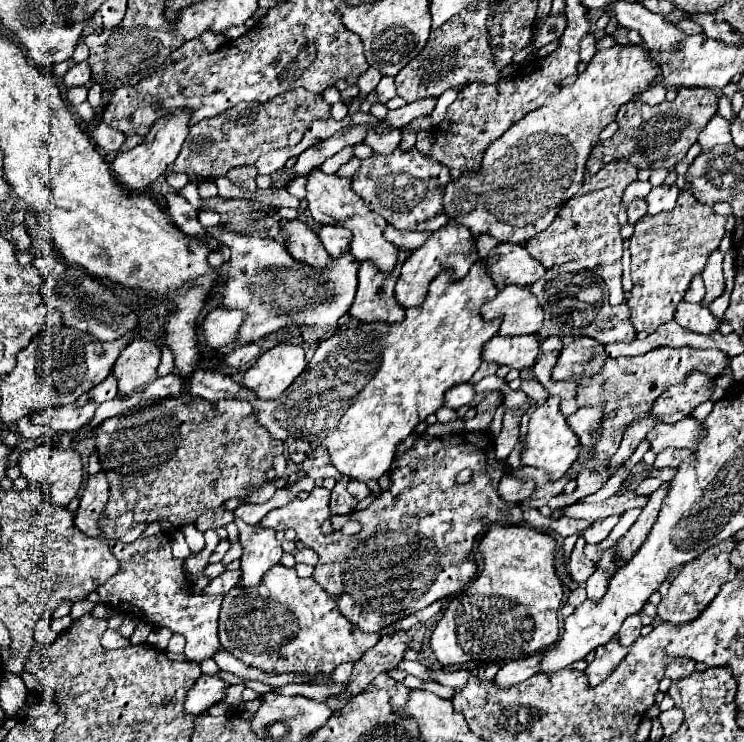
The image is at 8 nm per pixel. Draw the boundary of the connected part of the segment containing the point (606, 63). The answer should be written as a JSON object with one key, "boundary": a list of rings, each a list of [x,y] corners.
{"boundary":[[[615,44],[613,48],[597,50],[593,60],[587,64],[585,72],[581,72],[575,80],[575,84],[565,86],[557,94],[549,96],[543,106],[525,114],[501,138],[489,144],[479,170],[465,172],[461,178],[451,180],[449,186],[445,186],[443,208],[449,220],[453,220],[459,226],[467,226],[473,232],[473,236],[487,232],[495,236],[499,242],[525,244],[525,240],[529,240],[533,234],[539,234],[553,222],[557,210],[569,200],[569,196],[579,192],[583,184],[585,162],[593,146],[597,144],[601,130],[615,120],[615,114],[623,104],[651,88],[657,76],[659,64],[645,52],[643,44]]]}

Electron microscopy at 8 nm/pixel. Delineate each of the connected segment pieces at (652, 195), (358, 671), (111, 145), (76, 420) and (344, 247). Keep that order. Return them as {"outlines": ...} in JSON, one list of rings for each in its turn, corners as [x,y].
{"outlines":[[[[663,184],[663,186],[653,188],[653,190],[647,194],[647,198],[645,198],[645,202],[647,202],[647,206],[649,206],[647,212],[649,212],[649,214],[661,214],[661,212],[673,210],[677,196],[679,196],[679,188],[677,188],[675,184],[673,184],[673,186]]],[[[393,632],[393,634],[385,634],[371,650],[367,650],[363,656],[361,656],[361,660],[355,664],[355,668],[353,668],[353,674],[351,674],[351,678],[349,678],[349,688],[347,688],[347,692],[345,692],[345,696],[349,698],[349,696],[355,696],[355,694],[359,694],[361,690],[365,690],[365,686],[377,676],[377,674],[381,674],[381,672],[387,672],[387,670],[393,670],[399,662],[401,662],[401,658],[403,658],[403,652],[405,652],[405,648],[407,648],[407,638],[403,636],[403,632],[401,632],[401,636],[399,636],[399,632]]],[[[97,122],[91,130],[91,136],[97,142],[97,146],[101,146],[107,152],[119,152],[125,142],[125,134],[105,126],[105,122]]],[[[111,374],[103,384],[99,384],[89,394],[83,394],[77,402],[63,406],[61,410],[54,408],[51,416],[51,418],[53,417],[51,428],[61,432],[81,430],[85,424],[89,424],[93,420],[97,406],[105,400],[111,400],[113,394],[115,394],[115,382],[113,382],[113,374]]],[[[325,224],[319,228],[317,232],[321,244],[325,246],[325,250],[335,258],[335,256],[341,256],[341,252],[347,252],[349,250],[349,230],[343,228],[343,226],[337,226],[337,224]]]]}

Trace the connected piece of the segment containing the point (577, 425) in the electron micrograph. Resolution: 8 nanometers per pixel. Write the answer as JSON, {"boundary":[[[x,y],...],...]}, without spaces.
{"boundary":[[[579,408],[575,414],[571,414],[567,418],[569,428],[575,432],[575,436],[579,438],[579,442],[583,446],[591,446],[591,430],[597,428],[597,422],[601,422],[601,410],[593,410],[593,408]]]}

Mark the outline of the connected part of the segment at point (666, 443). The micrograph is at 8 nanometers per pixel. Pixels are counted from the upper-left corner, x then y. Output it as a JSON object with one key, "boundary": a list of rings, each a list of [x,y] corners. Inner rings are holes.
{"boundary":[[[689,416],[675,424],[657,424],[649,434],[647,440],[651,442],[651,448],[655,452],[661,452],[665,448],[687,448],[695,450],[697,444],[705,438],[703,422]]]}

